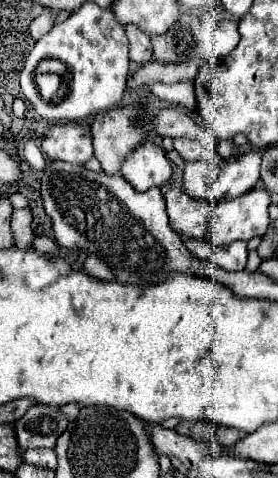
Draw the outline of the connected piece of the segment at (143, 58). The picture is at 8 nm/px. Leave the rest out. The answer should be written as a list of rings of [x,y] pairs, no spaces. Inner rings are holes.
[[[128,24],[126,26],[126,36],[130,40],[130,60],[136,64],[146,64],[152,60],[152,44],[150,36],[144,34],[138,26]]]

